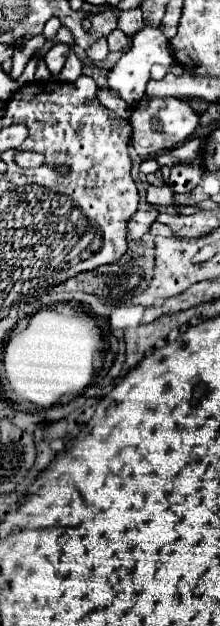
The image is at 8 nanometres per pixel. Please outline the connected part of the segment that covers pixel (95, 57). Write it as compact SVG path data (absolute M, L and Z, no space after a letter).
M96 41L90 49L86 49L86 55L92 61L104 61L106 55L108 55L108 43L106 41Z

